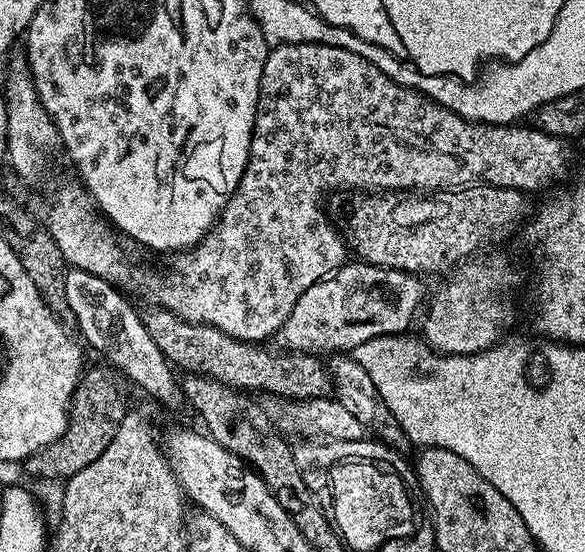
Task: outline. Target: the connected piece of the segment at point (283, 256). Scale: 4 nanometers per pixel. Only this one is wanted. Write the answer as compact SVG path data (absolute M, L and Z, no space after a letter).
M278 43L269 50L264 68L262 69L262 81L260 82L260 100L256 106L256 120L252 130L252 140L250 141L250 153L248 154L248 164L244 170L244 176L238 181L236 192L229 198L224 211L205 235L201 243L195 247L188 248L187 251L177 254L176 259L168 267L165 275L159 275L156 271L132 271L130 264L124 260L124 251L120 248L120 243L116 240L117 232L113 230L107 219L98 210L92 194L87 187L79 181L73 181L69 185L68 191L64 191L42 214L44 228L54 237L58 249L62 249L62 257L69 268L77 267L86 273L94 273L94 277L102 277L106 282L115 285L117 288L125 289L129 287L132 291L137 291L144 299L149 299L149 304L157 308L164 308L178 318L185 319L186 322L204 323L206 326L217 327L222 333L226 333L235 339L242 339L246 343L259 344L277 334L281 325L290 317L290 309L298 305L298 297L310 289L320 279L327 279L333 271L343 267L346 262L344 247L346 251L346 239L343 234L336 232L336 227L324 216L324 211L320 208L320 202L324 199L324 191L336 191L339 187L345 187L352 193L383 193L385 191L395 191L397 193L431 193L433 191L451 191L458 187L470 187L477 183L489 183L491 187L509 187L515 191L533 193L540 191L543 187L555 188L560 178L568 171L568 151L564 148L565 140L555 135L549 135L547 131L541 131L535 126L528 125L501 125L499 123L483 123L463 119L458 113L454 113L448 107L443 107L441 103L435 103L433 99L426 95L421 95L418 91L413 91L410 87L398 85L378 65L370 65L366 57L358 57L358 53L350 53L350 49L345 47L335 47L325 43Z

